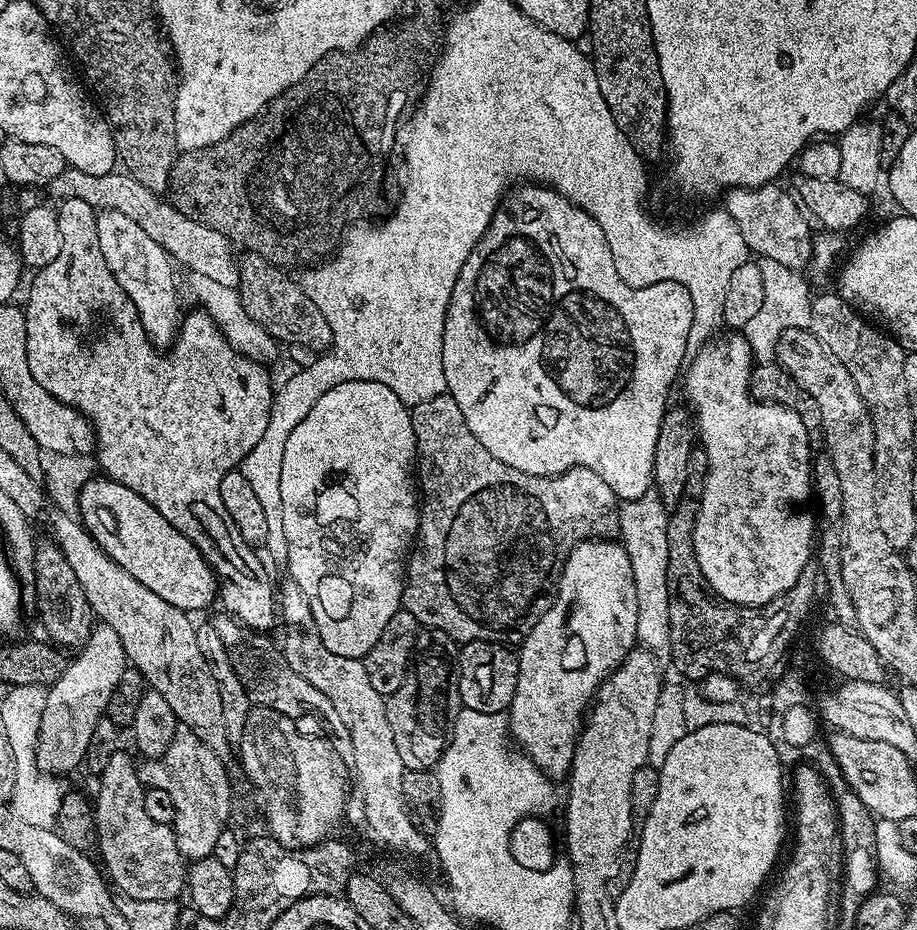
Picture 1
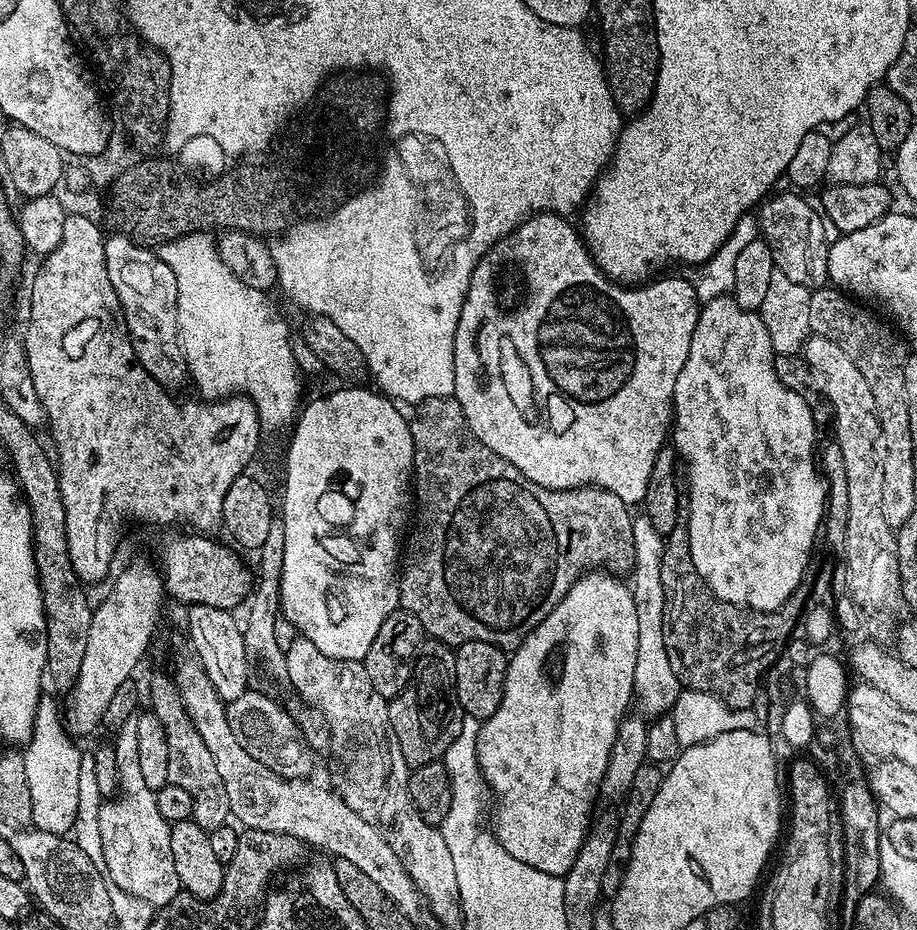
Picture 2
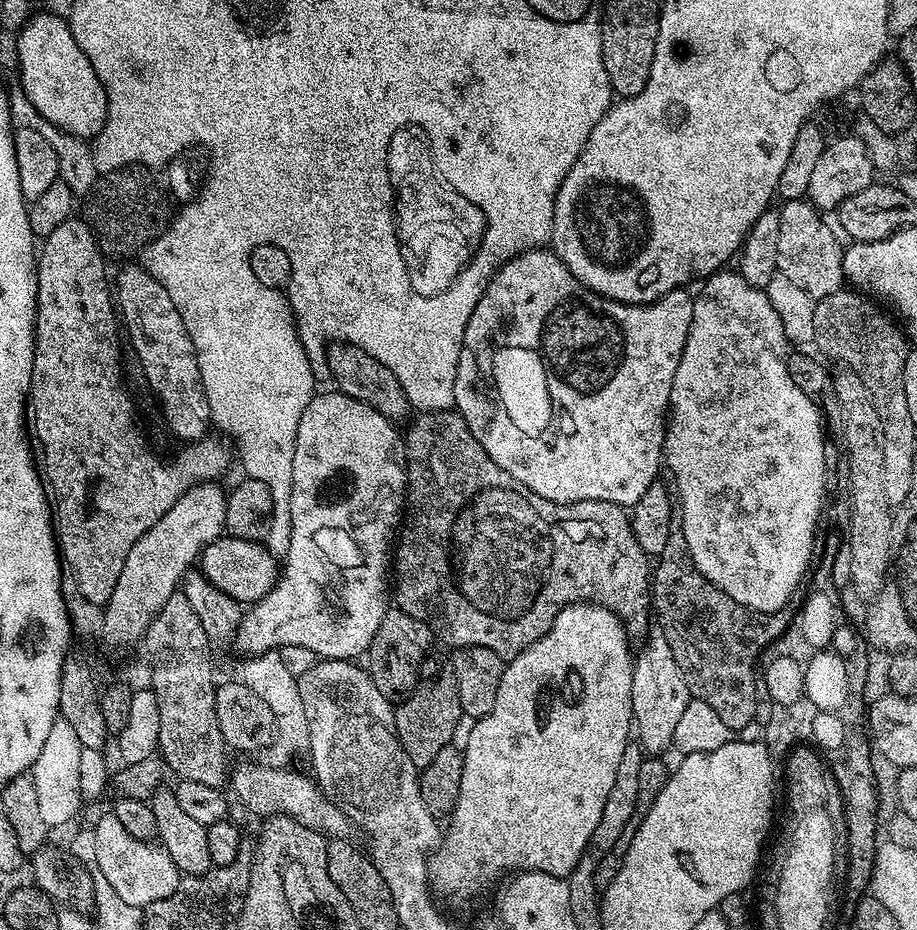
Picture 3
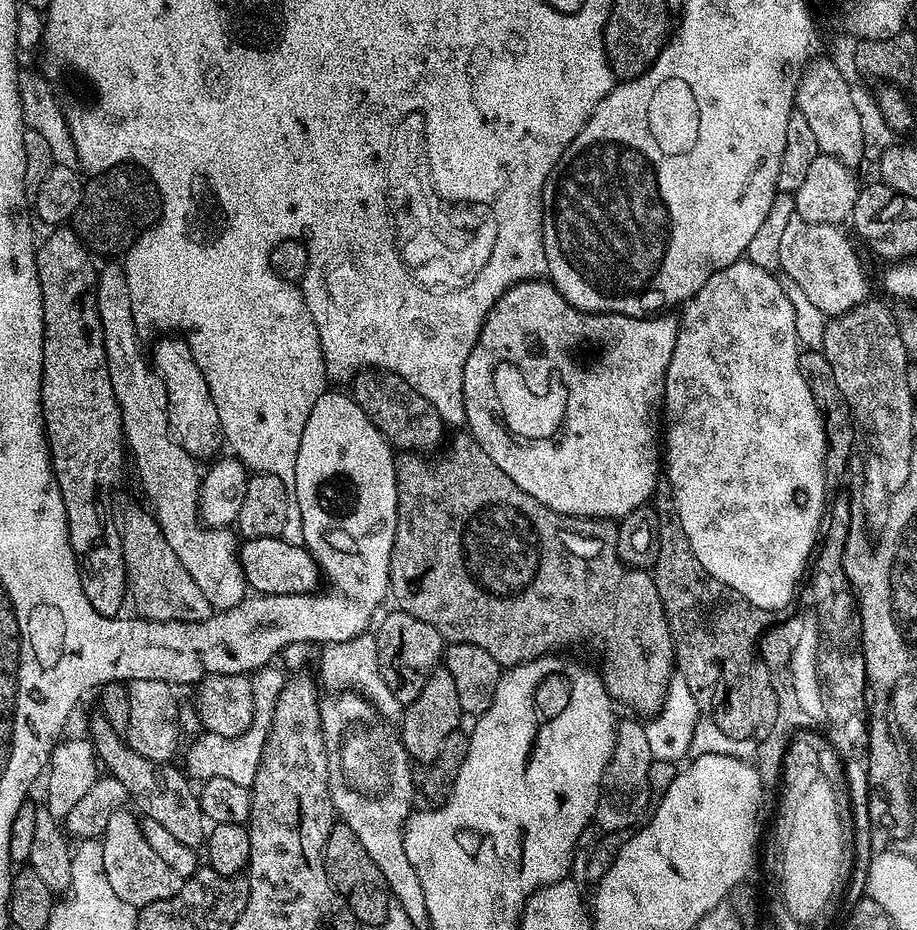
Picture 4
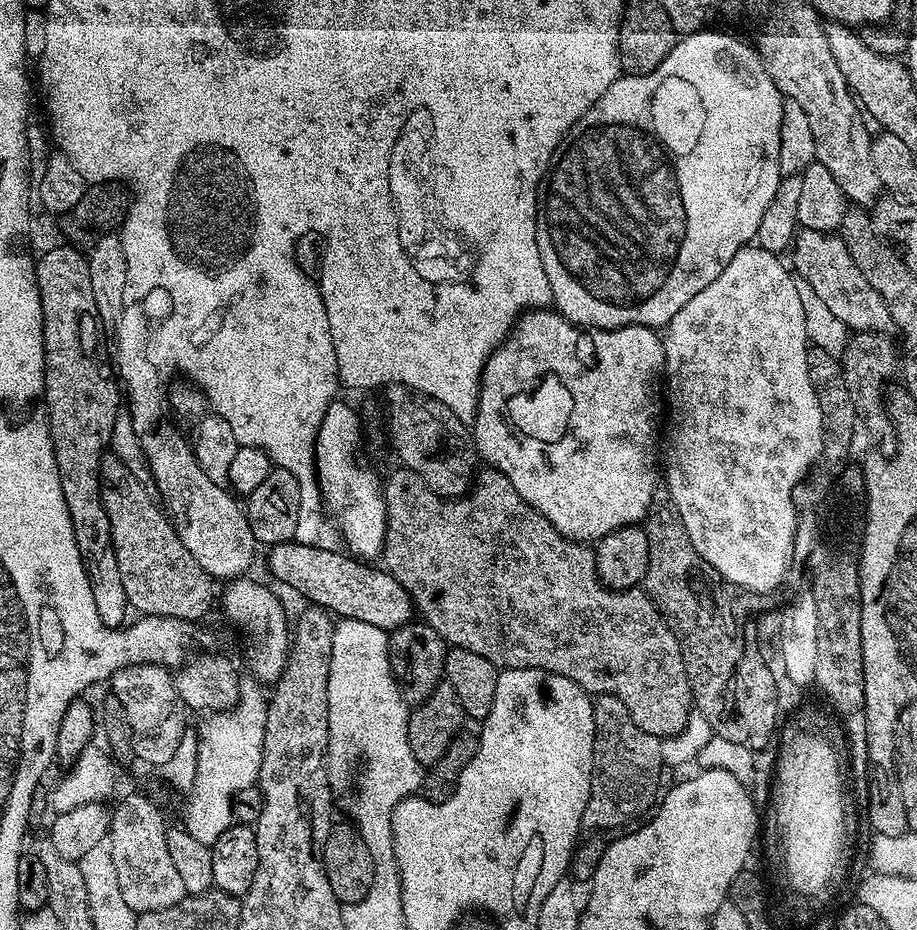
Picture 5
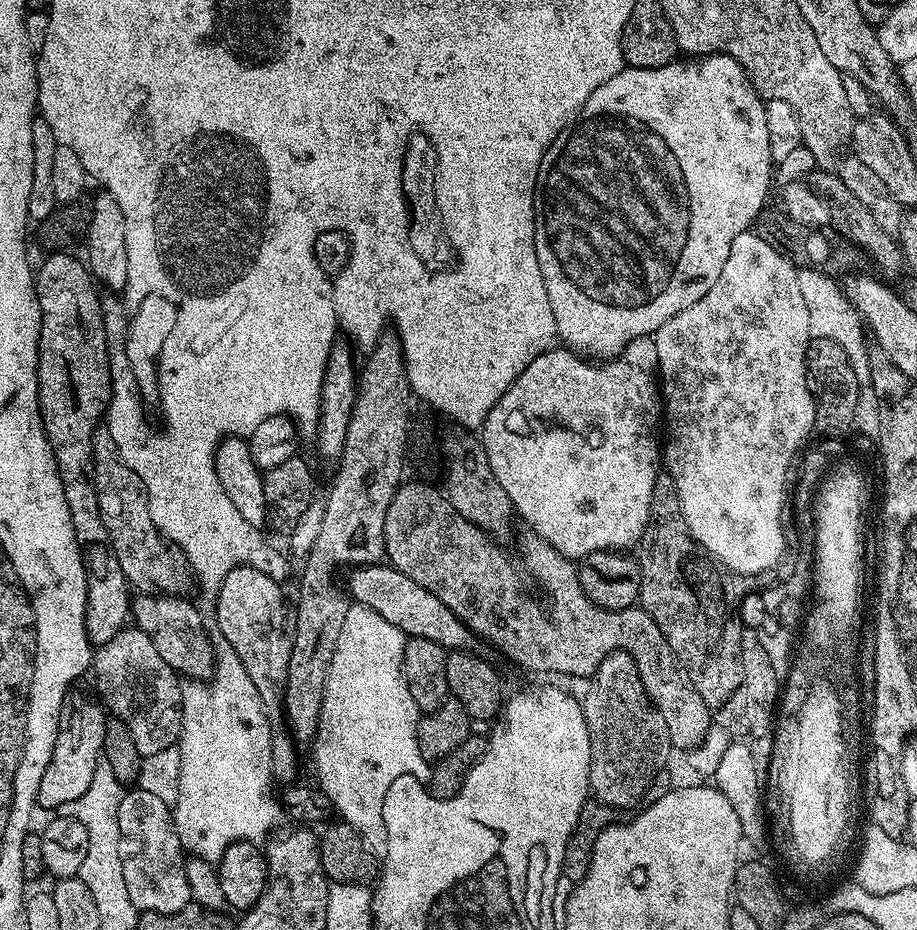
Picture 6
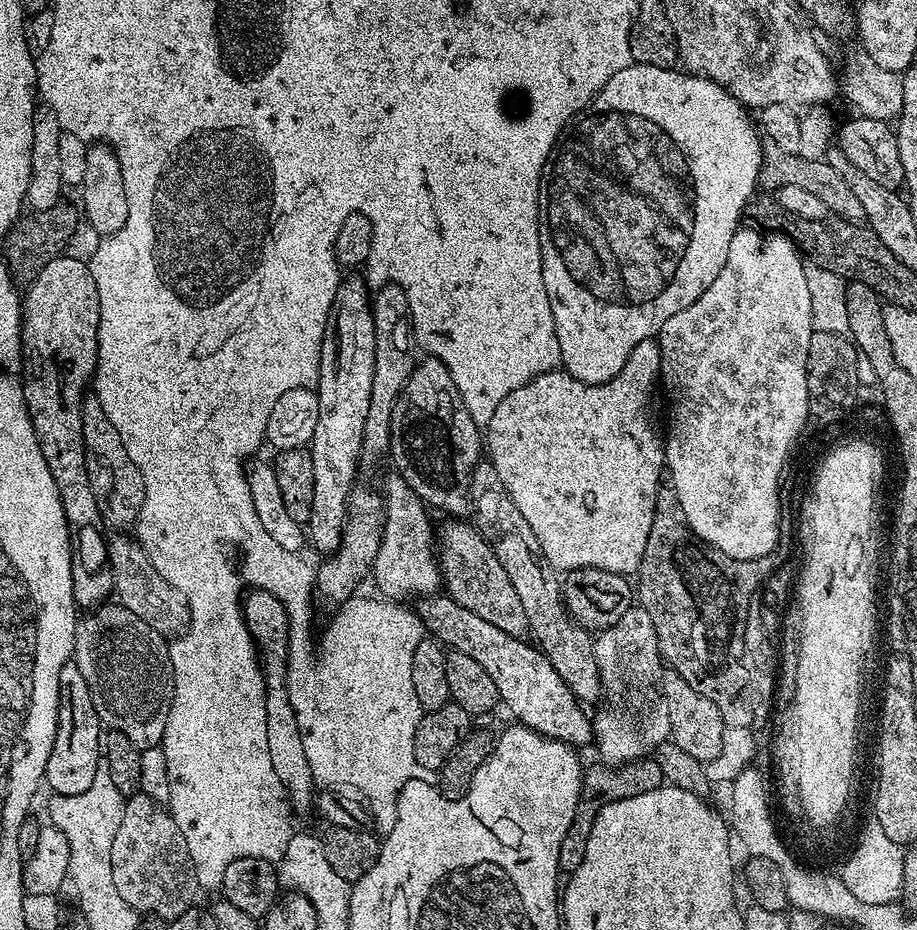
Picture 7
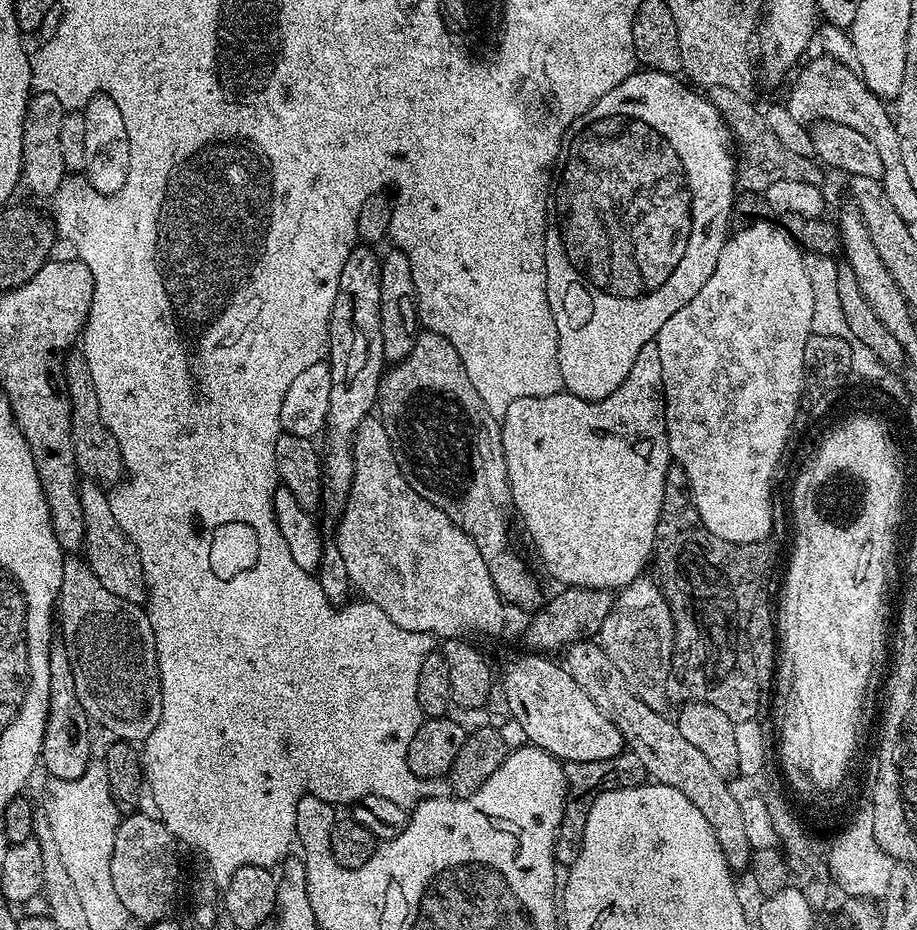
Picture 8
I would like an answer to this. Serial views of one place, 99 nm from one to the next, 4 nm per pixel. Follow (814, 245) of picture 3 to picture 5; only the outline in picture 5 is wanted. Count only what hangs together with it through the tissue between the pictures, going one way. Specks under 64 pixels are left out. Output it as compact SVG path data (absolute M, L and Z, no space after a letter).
M800 228L792 241L791 256L790 264L795 275L801 280L810 282L810 290L814 290L814 294L818 294L818 298L822 298L823 304L848 329L857 332L887 333L893 327L890 310L886 310L886 302L882 302L878 290L874 290L874 286L870 286L870 282L866 282L862 270L858 270L858 266L854 266L854 258L850 258L839 235Z

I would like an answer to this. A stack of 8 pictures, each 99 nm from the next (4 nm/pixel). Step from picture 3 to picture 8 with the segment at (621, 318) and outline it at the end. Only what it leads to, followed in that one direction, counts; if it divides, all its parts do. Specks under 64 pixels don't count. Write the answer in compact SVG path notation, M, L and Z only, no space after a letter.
M653 342L642 346L638 358L634 358L634 366L614 394L601 400L583 400L573 392L561 390L551 392L549 396L531 396L518 398L510 402L510 410L502 414L500 425L502 434L502 450L506 454L506 470L512 491L513 509L524 519L524 528L544 563L544 568L557 580L557 585L570 588L606 588L619 590L630 582L637 580L645 571L644 568L654 556L656 546L656 527L662 510L662 498L666 486L666 470L670 463L668 451L668 433L664 431L664 402L662 399L662 358L658 358L658 346Z

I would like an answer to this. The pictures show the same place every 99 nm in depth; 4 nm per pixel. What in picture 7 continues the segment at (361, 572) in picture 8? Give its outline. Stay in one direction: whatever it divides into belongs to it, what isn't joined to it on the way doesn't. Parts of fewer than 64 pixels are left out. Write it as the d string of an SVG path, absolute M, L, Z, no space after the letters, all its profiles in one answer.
M389 476L384 505L384 537L380 539L380 549L372 563L371 579L376 579L385 597L396 602L404 602L407 596L423 598L439 593L442 577L429 509L401 476Z

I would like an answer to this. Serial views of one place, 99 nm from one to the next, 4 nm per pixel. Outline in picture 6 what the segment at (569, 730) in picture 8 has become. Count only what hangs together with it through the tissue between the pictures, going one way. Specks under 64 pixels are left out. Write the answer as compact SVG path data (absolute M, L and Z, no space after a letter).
M387 562L378 564L361 564L359 568L347 573L346 592L355 603L374 610L374 614L382 614L386 622L398 626L408 638L430 638L430 642L438 642L446 650L468 650L473 647L472 631L462 623L455 614L426 586L418 586L414 578L406 578L397 568Z

